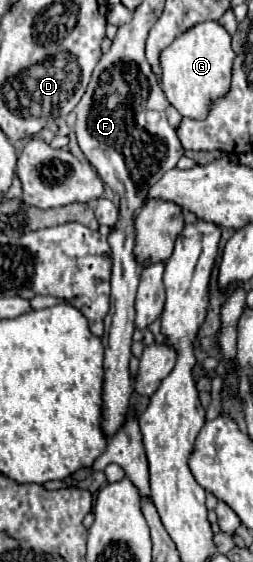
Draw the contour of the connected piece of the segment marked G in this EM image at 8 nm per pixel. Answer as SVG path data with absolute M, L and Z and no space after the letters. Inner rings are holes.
M199 22L187 32L179 34L159 56L163 70L161 84L169 104L181 116L195 120L205 118L211 100L223 96L229 90L233 60L235 52L231 48L231 36L219 22Z

